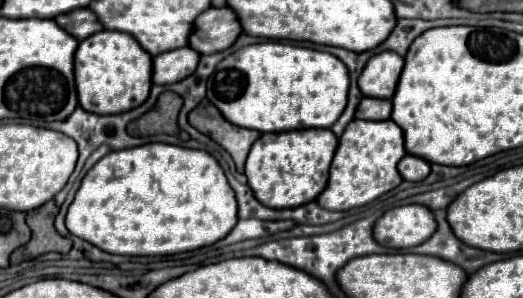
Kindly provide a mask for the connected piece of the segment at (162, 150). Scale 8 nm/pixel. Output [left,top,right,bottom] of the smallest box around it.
[66,143,238,255]

